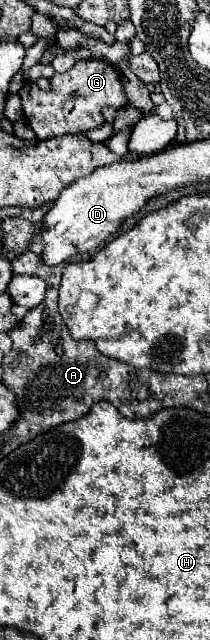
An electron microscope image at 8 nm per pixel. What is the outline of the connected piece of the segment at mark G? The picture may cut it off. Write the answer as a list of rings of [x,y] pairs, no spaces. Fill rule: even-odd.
[[[82,59],[70,71],[62,75],[54,75],[50,79],[52,91],[46,95],[38,91],[34,83],[24,83],[20,97],[24,103],[24,117],[28,125],[34,129],[38,139],[58,137],[68,131],[90,131],[104,125],[102,107],[116,107],[122,109],[128,105],[128,97],[122,87],[122,79],[114,65],[100,59]],[[76,93],[76,97],[72,97]]]

